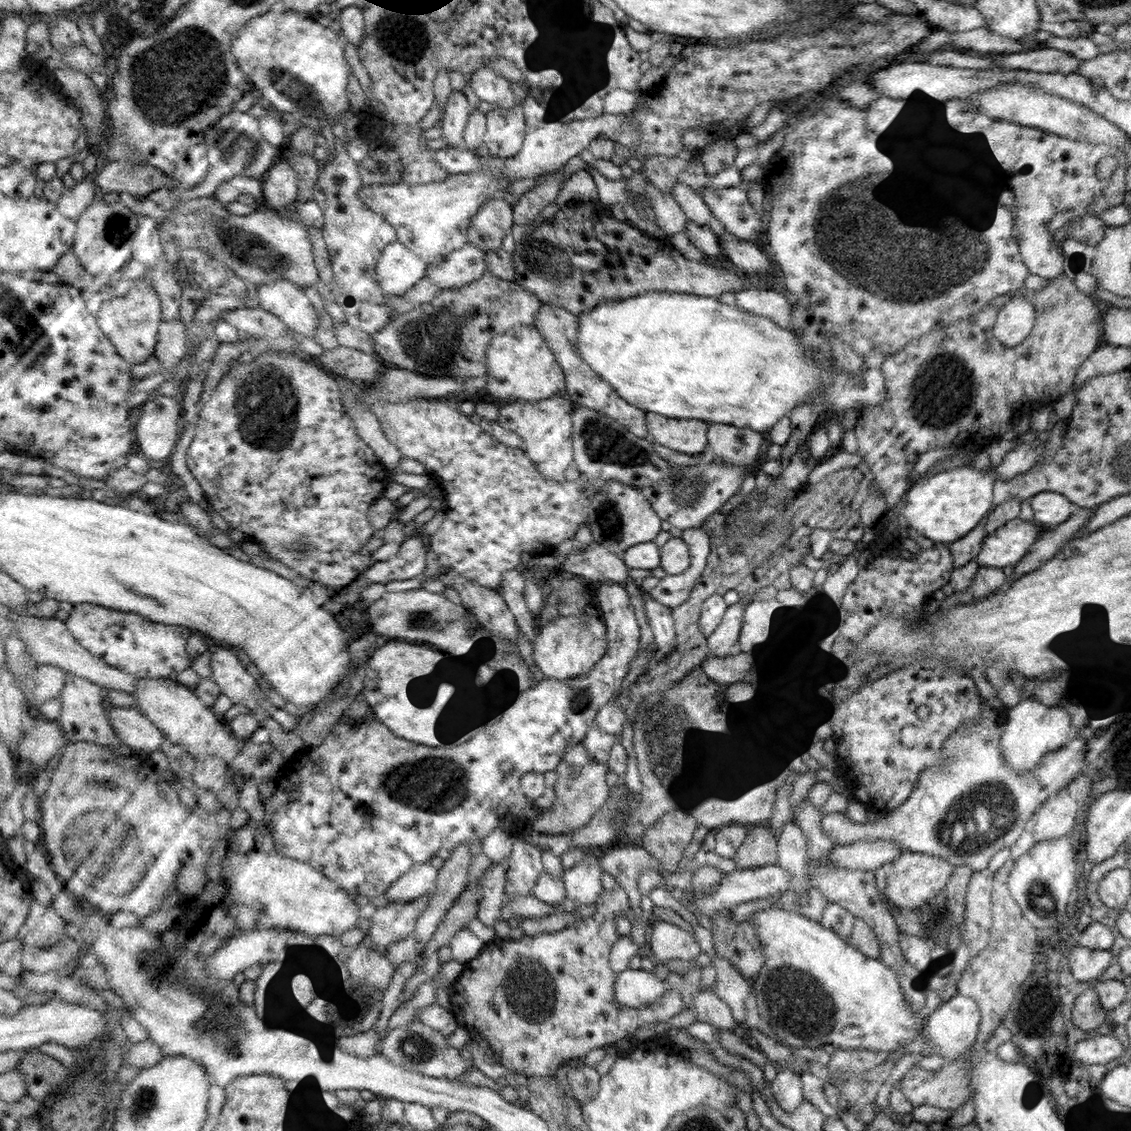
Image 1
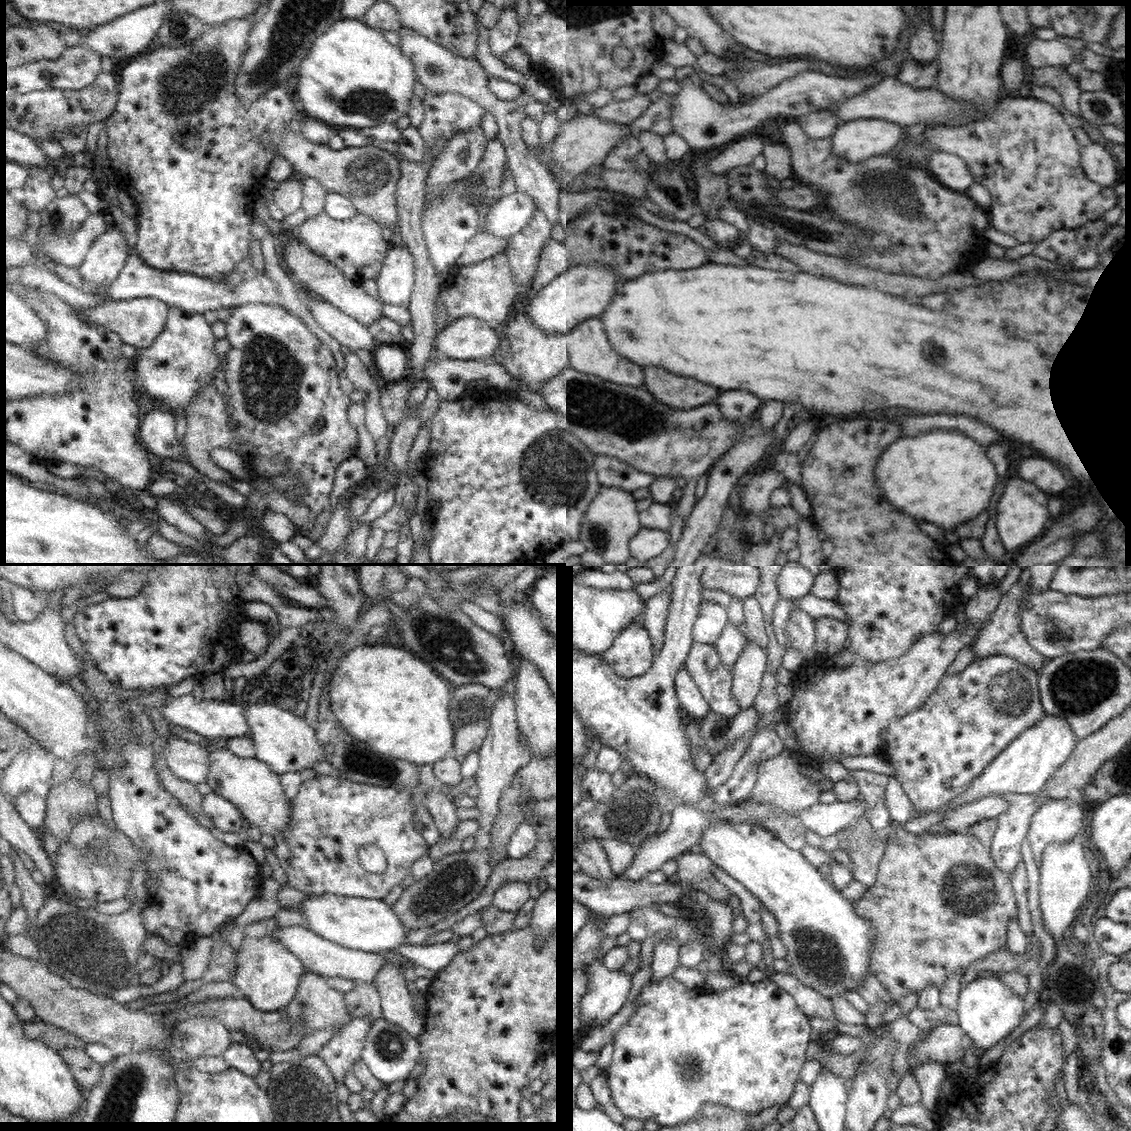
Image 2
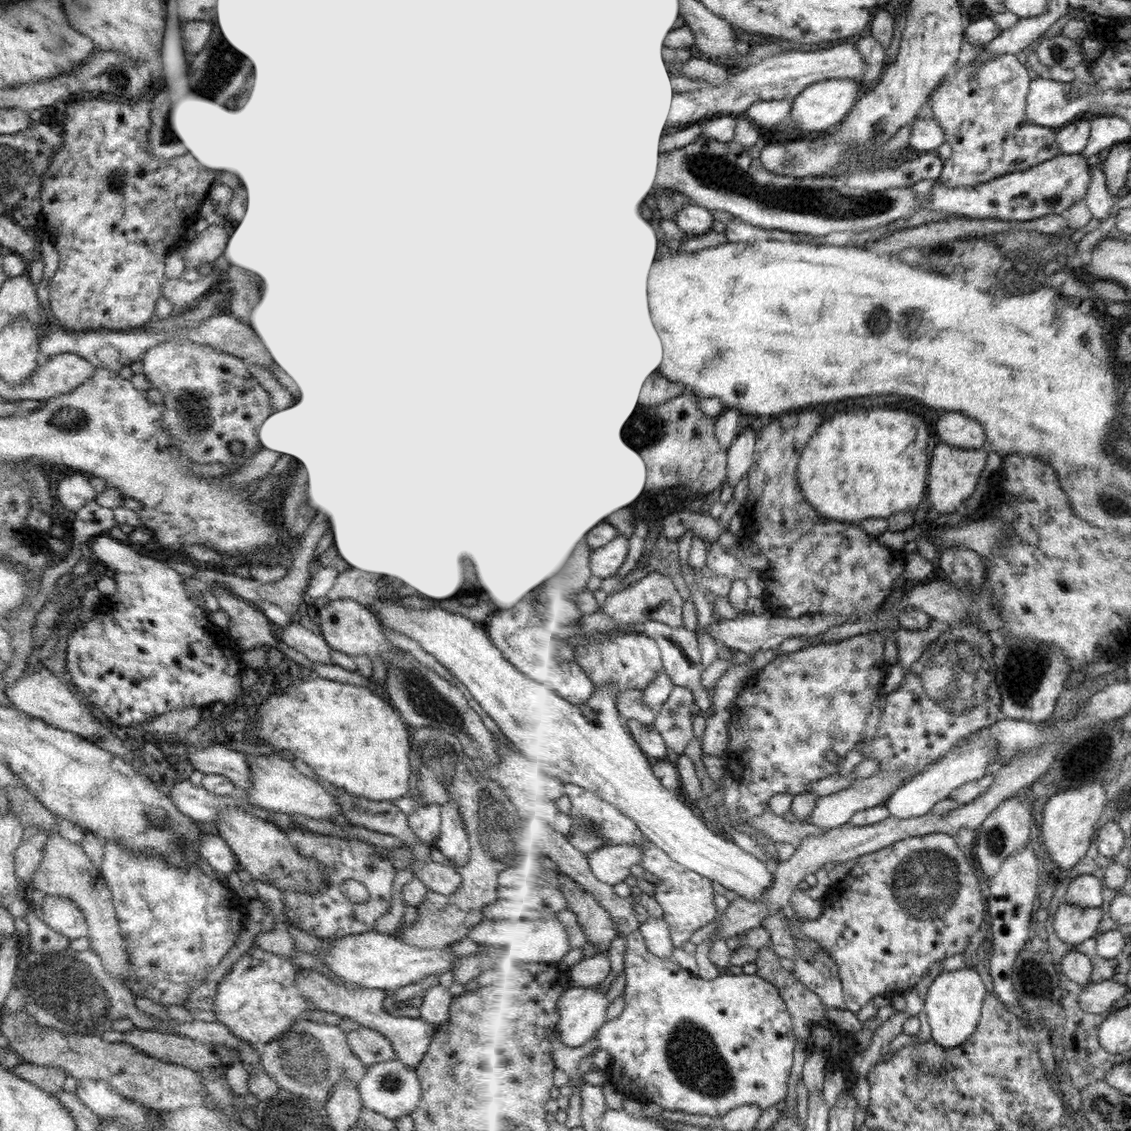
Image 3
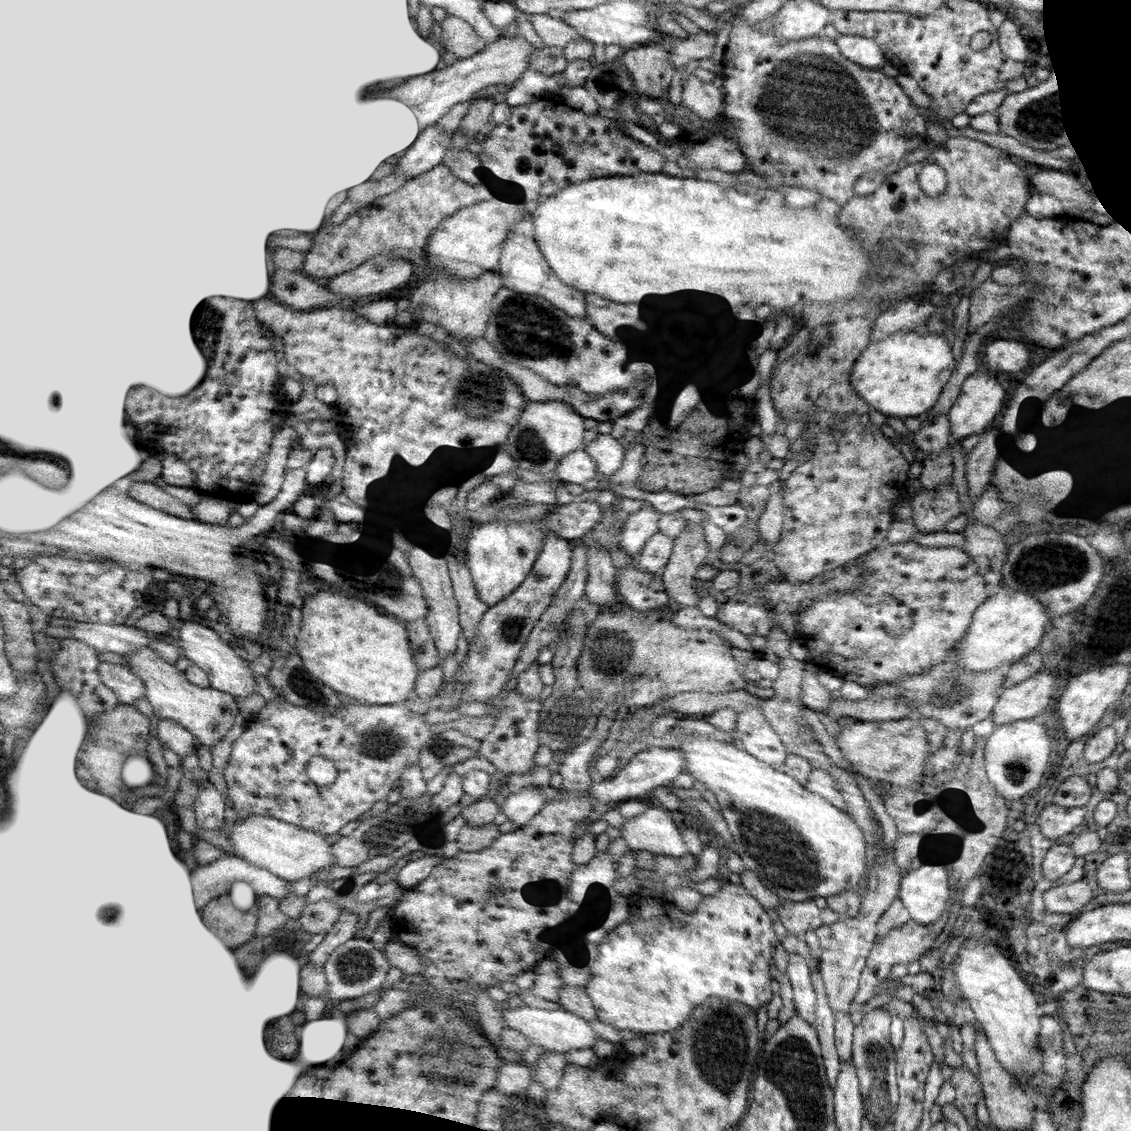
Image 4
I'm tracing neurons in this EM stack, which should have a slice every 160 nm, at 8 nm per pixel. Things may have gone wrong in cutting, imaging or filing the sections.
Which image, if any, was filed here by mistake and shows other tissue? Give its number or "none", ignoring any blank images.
none

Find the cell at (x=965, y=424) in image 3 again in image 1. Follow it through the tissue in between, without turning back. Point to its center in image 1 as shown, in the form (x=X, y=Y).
(x=1050, y=509)

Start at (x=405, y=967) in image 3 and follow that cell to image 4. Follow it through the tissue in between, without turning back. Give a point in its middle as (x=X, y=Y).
(x=295, y=853)

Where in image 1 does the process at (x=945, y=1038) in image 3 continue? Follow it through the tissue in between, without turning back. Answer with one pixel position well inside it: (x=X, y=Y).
(x=951, y=1029)

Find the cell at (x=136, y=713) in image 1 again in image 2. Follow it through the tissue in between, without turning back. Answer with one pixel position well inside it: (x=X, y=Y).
(x=190, y=762)

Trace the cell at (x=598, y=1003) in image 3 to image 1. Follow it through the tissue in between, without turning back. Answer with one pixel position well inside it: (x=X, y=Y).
(x=633, y=989)

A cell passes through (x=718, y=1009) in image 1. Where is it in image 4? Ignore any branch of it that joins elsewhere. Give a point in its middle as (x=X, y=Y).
(x=656, y=832)

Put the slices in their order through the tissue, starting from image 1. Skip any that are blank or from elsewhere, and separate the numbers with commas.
1, 4, 2, 3

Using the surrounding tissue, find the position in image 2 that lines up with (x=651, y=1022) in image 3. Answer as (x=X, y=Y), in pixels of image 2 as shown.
(x=650, y=1033)

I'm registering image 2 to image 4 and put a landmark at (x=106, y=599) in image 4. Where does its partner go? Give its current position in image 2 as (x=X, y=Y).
(x=154, y=660)

